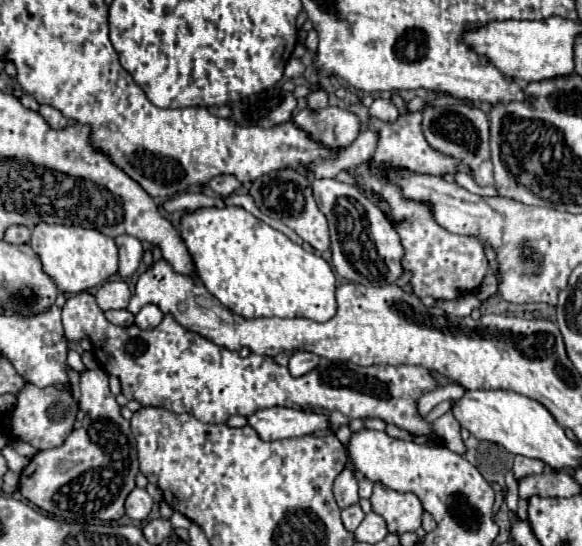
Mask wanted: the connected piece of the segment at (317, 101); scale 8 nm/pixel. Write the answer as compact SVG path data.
M319 87L319 89L315 89L315 91L309 95L307 107L309 107L309 109L323 109L323 107L327 107L327 103L329 103L329 95L327 95L327 91L325 91L323 87Z

